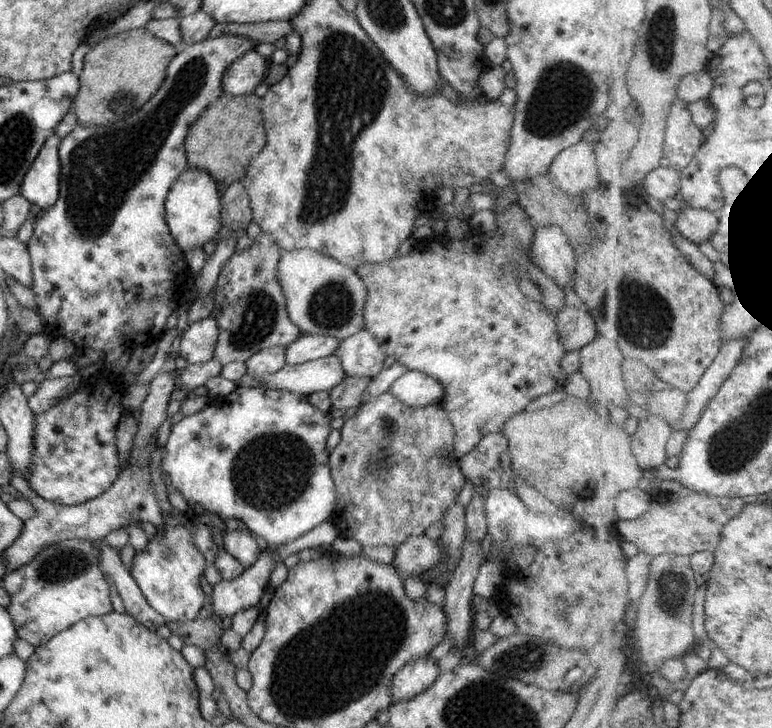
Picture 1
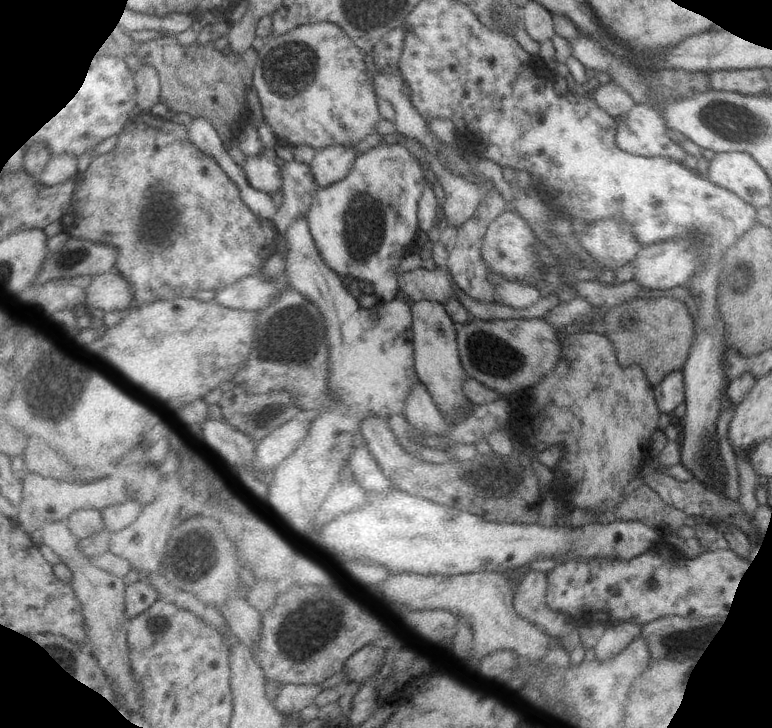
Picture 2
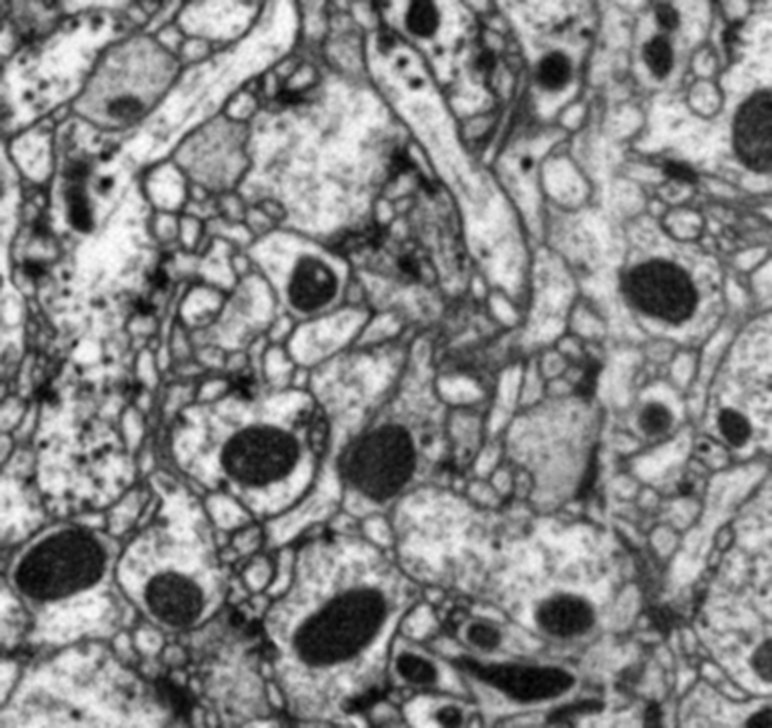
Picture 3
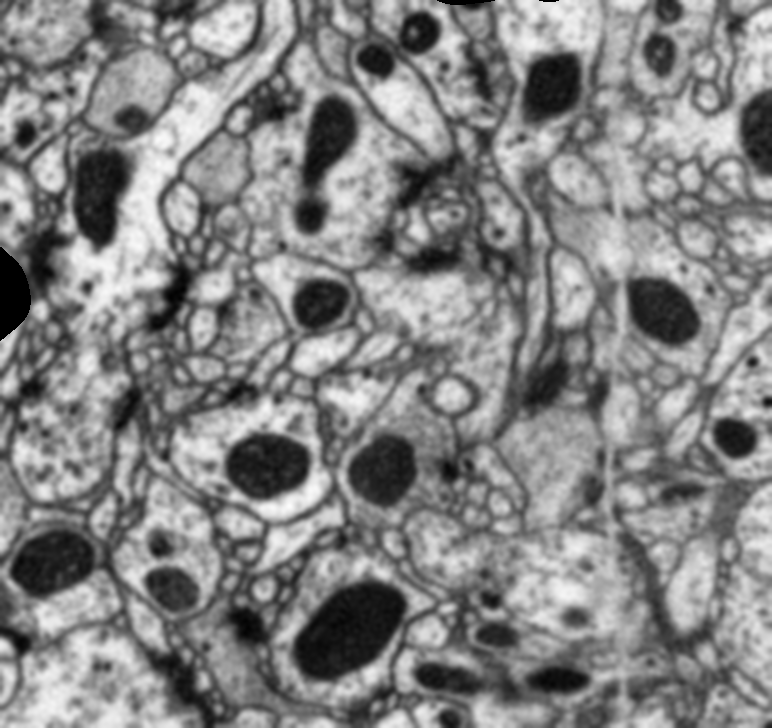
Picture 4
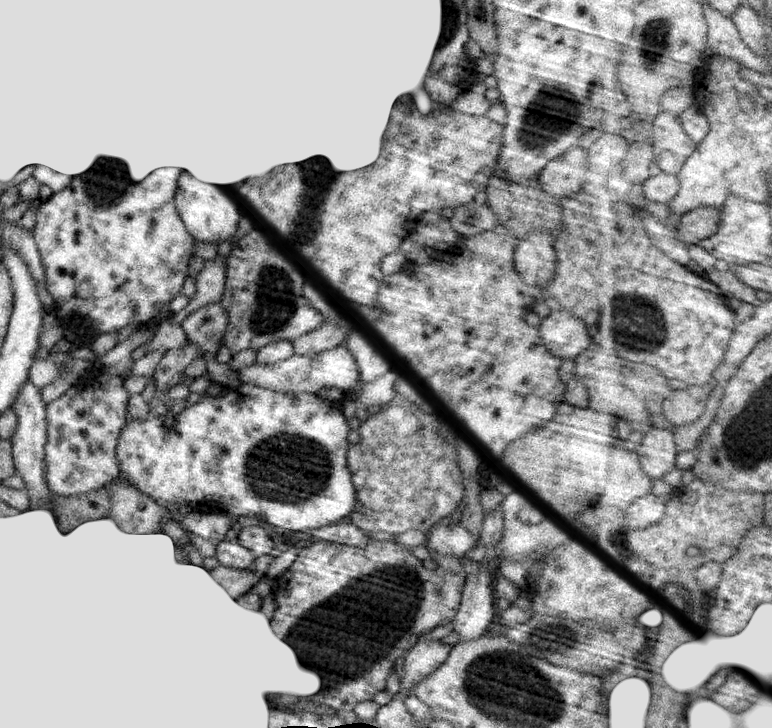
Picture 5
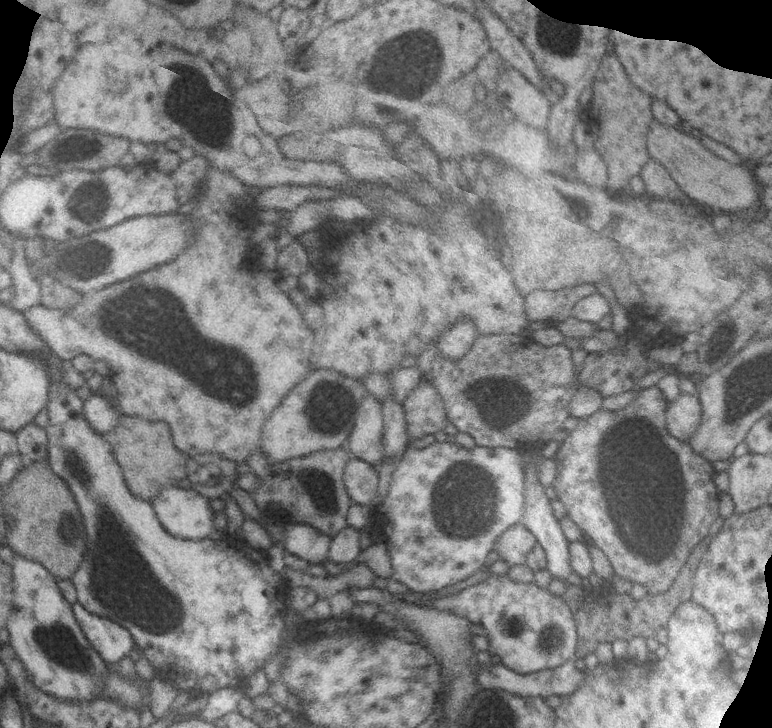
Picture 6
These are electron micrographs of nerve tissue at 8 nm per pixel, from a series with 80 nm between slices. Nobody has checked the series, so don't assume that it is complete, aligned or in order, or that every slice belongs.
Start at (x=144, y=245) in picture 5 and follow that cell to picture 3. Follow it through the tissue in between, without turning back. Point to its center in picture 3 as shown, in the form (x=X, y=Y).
(x=85, y=449)

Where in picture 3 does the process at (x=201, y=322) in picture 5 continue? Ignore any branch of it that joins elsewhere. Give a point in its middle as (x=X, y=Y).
(x=199, y=308)

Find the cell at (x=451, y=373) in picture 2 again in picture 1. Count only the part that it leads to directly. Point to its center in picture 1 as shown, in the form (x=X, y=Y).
(x=304, y=349)

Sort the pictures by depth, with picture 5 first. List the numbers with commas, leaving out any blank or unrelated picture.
5, 1, 6, 4, 3, 2

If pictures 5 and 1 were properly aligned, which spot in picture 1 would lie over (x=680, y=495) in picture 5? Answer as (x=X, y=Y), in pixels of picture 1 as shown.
(x=669, y=494)

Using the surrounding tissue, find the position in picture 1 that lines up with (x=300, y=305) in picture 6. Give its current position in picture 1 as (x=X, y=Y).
(x=405, y=235)

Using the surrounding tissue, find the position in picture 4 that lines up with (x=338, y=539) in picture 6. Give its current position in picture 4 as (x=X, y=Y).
(x=208, y=363)

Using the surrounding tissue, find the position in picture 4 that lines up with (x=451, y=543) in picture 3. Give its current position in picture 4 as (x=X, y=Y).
(x=451, y=551)

